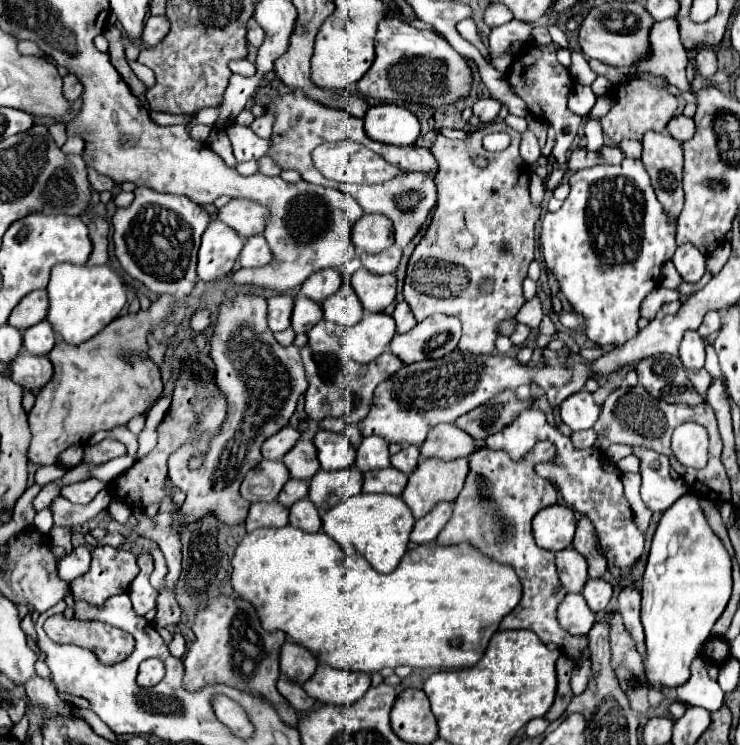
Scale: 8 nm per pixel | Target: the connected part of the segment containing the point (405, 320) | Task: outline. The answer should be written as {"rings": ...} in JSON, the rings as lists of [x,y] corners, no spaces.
{"rings":[[[401,301],[401,303],[397,303],[397,307],[395,307],[395,311],[393,311],[393,319],[395,319],[395,323],[397,323],[397,333],[407,333],[409,329],[413,329],[415,327],[415,317],[413,317],[413,313],[411,313],[411,309],[409,309],[409,305],[405,303],[405,301]]]}

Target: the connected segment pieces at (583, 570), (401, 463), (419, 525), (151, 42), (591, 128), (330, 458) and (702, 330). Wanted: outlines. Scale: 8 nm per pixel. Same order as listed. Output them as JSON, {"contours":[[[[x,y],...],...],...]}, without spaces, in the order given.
{"contours":[[[[573,547],[557,551],[557,571],[561,585],[567,589],[567,593],[581,593],[581,587],[585,587],[589,579],[587,567],[589,565],[585,557],[573,551]]],[[[407,445],[403,447],[397,455],[391,455],[391,465],[399,471],[403,471],[405,475],[411,475],[411,471],[417,469],[417,463],[419,463],[419,457],[421,457],[421,451],[417,445]]],[[[439,503],[429,515],[415,521],[415,527],[411,531],[411,541],[417,543],[417,545],[435,541],[437,535],[441,533],[441,529],[451,519],[451,511],[453,511],[453,507],[449,503]]],[[[165,15],[149,17],[147,23],[145,23],[145,29],[143,29],[143,35],[141,35],[143,45],[155,47],[167,33],[169,33],[169,19]]],[[[589,117],[589,119],[585,121],[583,133],[585,133],[585,137],[587,137],[587,147],[589,147],[589,149],[601,149],[601,147],[605,145],[599,117]]],[[[321,429],[313,437],[313,443],[317,447],[321,469],[325,469],[325,471],[347,469],[355,463],[355,447],[347,441],[347,437],[343,433],[333,433],[333,431]]],[[[709,311],[697,331],[699,331],[701,337],[709,337],[709,335],[717,333],[719,329],[721,329],[721,315],[719,315],[719,311]]]]}

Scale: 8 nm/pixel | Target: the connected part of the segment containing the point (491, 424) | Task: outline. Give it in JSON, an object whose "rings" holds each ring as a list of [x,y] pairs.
{"rings":[[[503,391],[489,403],[461,415],[455,425],[473,439],[487,439],[489,435],[507,427],[527,407],[531,407],[531,401],[519,401],[513,391]]]}

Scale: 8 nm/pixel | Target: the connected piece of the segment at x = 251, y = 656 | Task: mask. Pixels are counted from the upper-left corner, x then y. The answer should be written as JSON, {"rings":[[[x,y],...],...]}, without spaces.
{"rings":[[[217,593],[207,601],[205,607],[195,611],[191,631],[195,633],[195,643],[189,647],[187,657],[183,659],[187,671],[185,675],[187,689],[195,691],[215,683],[223,683],[239,691],[253,689],[275,705],[277,713],[287,725],[297,727],[295,709],[279,695],[275,687],[281,675],[279,649],[287,637],[283,631],[265,631],[261,627],[261,619],[257,619],[257,609],[249,601],[225,593]]]}

